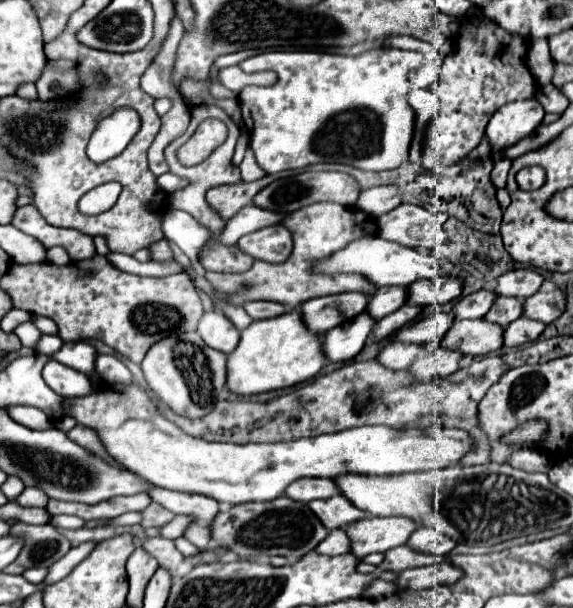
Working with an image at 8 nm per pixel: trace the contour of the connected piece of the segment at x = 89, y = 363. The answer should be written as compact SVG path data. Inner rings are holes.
M66 342L54 356L50 356L54 360L58 360L60 364L72 364L74 370L88 374L96 384L100 384L100 376L94 370L94 360L96 360L96 350L84 342Z

